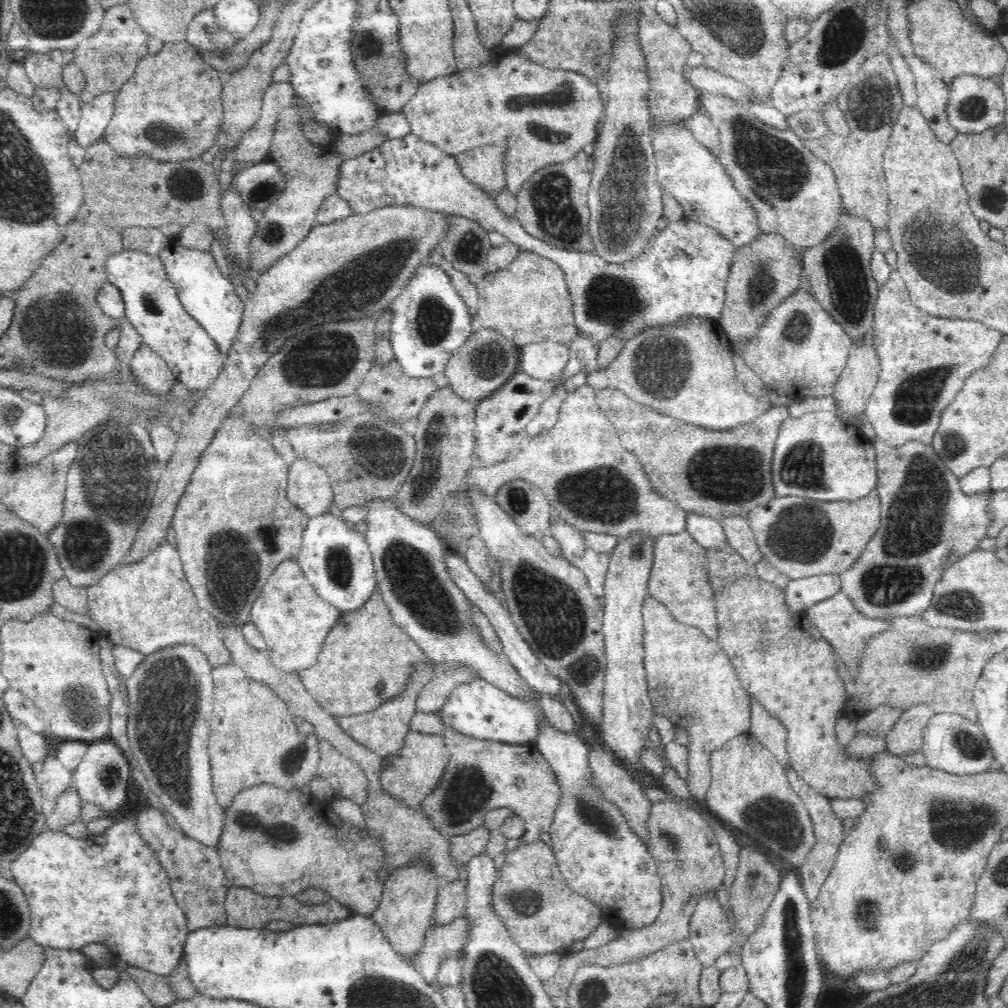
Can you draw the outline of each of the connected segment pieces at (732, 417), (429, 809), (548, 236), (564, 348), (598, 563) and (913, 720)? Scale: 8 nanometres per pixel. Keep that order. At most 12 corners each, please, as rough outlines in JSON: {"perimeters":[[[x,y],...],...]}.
{"perimeters":[[[716,322],[646,328],[588,373],[660,414],[728,430],[770,407]],[[442,735],[450,762],[422,808],[447,837],[507,807],[524,845],[563,791],[536,745]],[[591,156],[536,170],[516,218],[556,248],[595,252]],[[566,343],[519,349],[519,369],[558,381],[569,362]],[[562,517],[548,533],[561,555],[580,569],[591,591],[605,595],[610,556],[588,547],[584,535]],[[910,706],[887,734],[887,751],[922,752],[922,734],[934,715]]]}

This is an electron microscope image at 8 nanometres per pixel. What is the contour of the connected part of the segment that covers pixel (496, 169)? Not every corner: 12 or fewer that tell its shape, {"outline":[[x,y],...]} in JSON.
{"outline":[[505,146],[455,155],[468,182],[492,200],[507,186]]}

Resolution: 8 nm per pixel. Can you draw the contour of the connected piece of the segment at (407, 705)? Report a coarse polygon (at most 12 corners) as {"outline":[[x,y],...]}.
{"outline":[[416,664],[404,692],[372,712],[336,716],[382,757],[403,747],[434,664]]}

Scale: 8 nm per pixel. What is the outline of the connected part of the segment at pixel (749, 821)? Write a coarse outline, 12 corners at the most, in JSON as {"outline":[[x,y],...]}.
{"outline":[[740,734],[705,800],[796,869],[816,845],[785,766]]}

